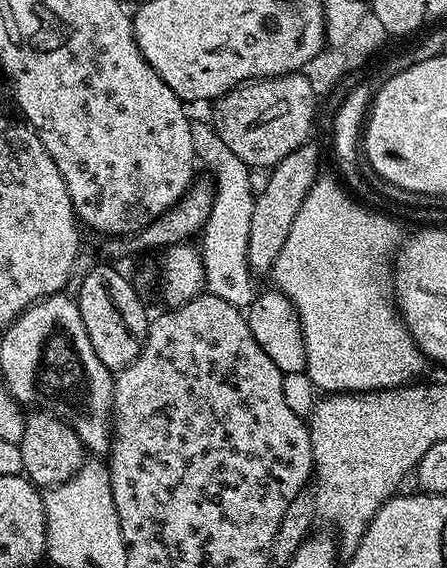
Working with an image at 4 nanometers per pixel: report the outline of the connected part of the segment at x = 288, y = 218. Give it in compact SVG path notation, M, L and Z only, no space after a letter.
M313 143L300 145L291 155L287 155L276 167L268 170L269 178L265 186L260 186L259 199L253 203L253 231L247 241L247 263L255 275L270 272L276 266L277 250L283 247L285 234L291 231L293 217L299 215L301 201L307 199L311 187L319 179L317 173L317 149Z

